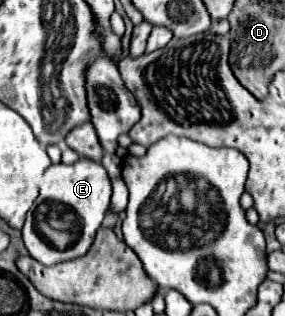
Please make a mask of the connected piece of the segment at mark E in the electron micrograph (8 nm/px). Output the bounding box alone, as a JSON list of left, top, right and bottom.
[22,158,110,266]

